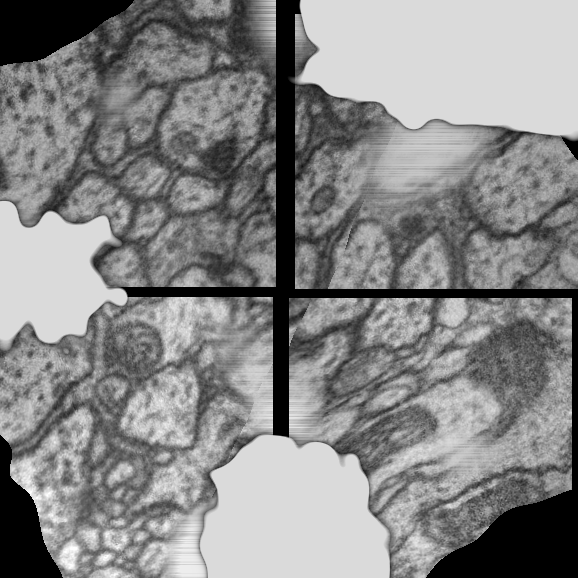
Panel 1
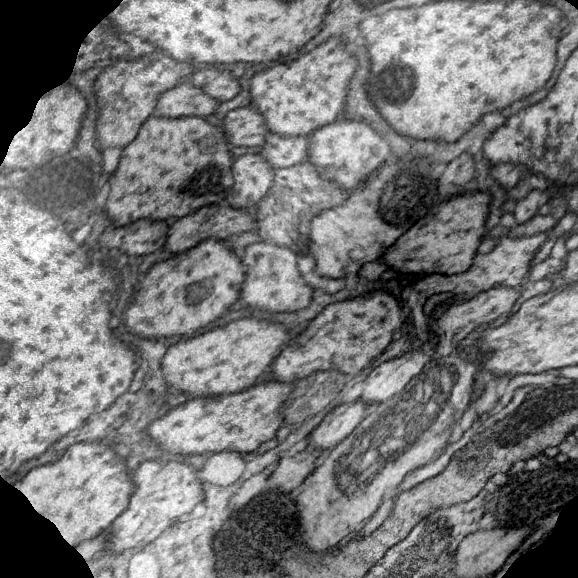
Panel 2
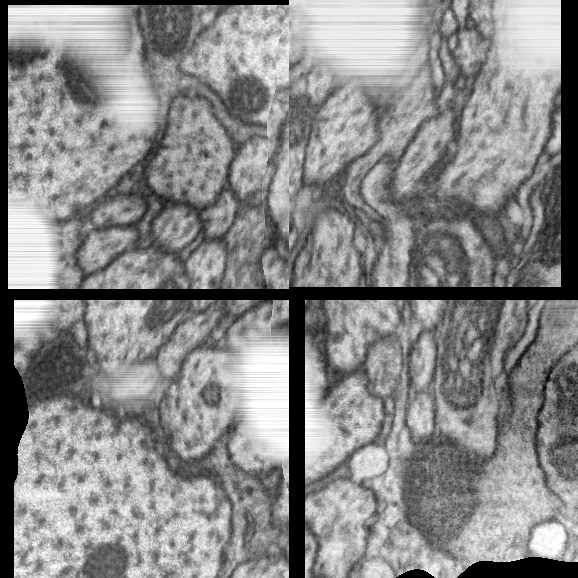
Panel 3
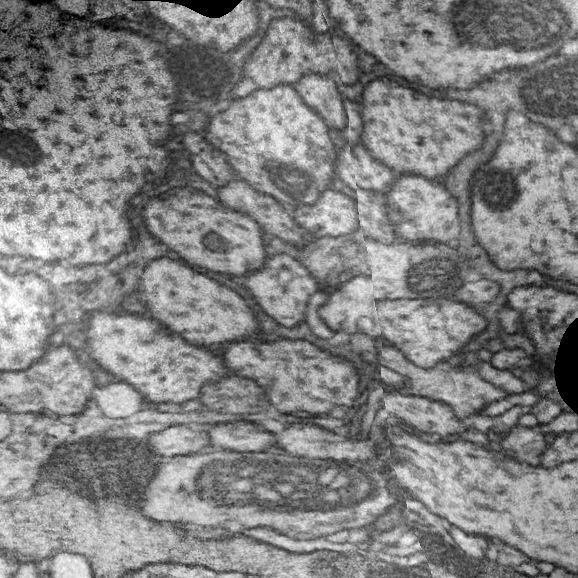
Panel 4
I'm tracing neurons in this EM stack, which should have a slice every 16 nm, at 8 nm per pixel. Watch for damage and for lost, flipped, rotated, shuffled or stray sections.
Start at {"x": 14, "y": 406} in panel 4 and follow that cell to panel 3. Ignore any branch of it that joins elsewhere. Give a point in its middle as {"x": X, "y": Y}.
{"x": 337, "y": 512}

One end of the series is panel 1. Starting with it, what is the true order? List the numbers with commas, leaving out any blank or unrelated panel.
1, 2, 4, 3

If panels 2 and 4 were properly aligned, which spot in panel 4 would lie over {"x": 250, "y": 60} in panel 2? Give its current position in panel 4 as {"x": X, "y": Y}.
{"x": 384, "y": 62}

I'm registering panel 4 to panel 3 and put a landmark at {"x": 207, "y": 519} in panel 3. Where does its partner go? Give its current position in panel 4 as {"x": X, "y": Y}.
{"x": 89, "y": 238}

